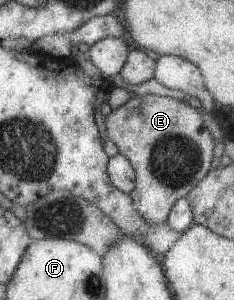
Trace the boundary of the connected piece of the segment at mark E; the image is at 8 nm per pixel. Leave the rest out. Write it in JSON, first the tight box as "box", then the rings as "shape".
{"box":[106,93,216,224],"shape":[[[154,93],[133,95],[128,101],[117,103],[106,116],[108,138],[114,142],[118,152],[129,159],[136,172],[135,188],[129,193],[135,208],[149,221],[149,224],[161,224],[168,219],[173,205],[188,194],[207,176],[213,164],[213,148],[216,141],[211,132],[203,125],[205,120],[200,109],[185,101],[164,97]]]}

